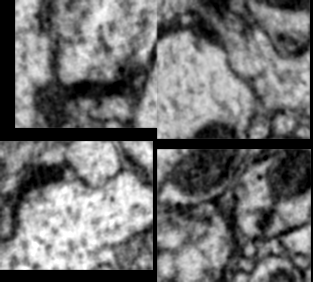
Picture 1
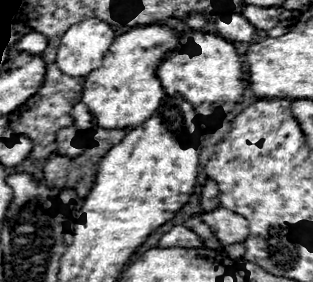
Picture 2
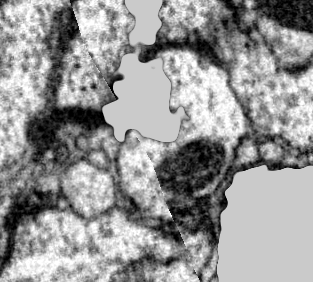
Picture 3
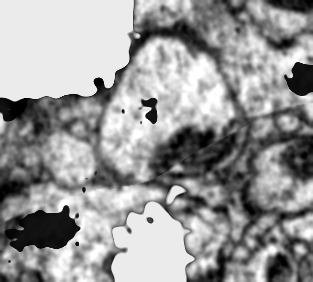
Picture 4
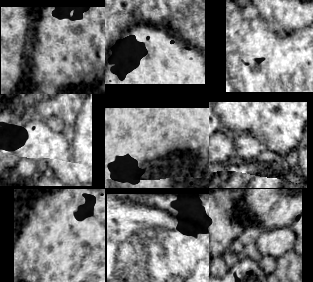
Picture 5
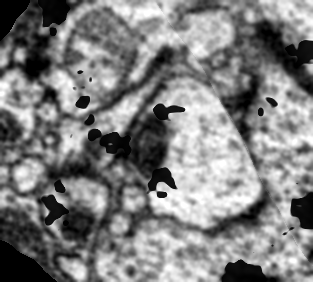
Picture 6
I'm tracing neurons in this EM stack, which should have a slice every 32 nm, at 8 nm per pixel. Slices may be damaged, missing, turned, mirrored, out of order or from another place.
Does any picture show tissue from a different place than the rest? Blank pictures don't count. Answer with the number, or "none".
2

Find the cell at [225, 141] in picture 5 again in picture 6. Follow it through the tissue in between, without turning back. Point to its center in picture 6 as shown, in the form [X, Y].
[132, 199]

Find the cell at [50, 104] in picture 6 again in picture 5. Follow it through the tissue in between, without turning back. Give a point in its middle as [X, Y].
[218, 267]

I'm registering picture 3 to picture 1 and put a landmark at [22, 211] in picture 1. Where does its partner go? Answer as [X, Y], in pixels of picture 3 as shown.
[16, 231]

